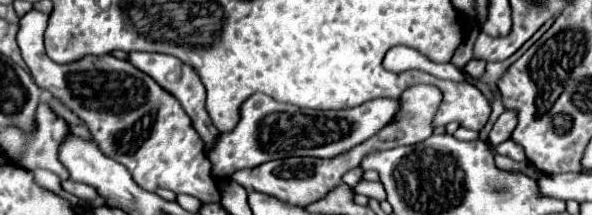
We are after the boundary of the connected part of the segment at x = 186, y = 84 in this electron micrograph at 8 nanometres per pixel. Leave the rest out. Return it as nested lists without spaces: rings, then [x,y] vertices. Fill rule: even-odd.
[[[130,53],[130,55],[128,55],[128,61],[130,61],[136,69],[144,71],[144,73],[150,75],[154,81],[158,81],[166,91],[170,91],[170,93],[180,101],[182,109],[184,109],[184,111],[188,113],[188,117],[192,119],[194,129],[200,133],[200,137],[202,137],[202,141],[204,141],[204,145],[206,145],[206,149],[208,149],[208,145],[210,145],[210,143],[214,141],[214,137],[218,135],[218,129],[212,125],[212,121],[210,121],[210,117],[208,117],[206,109],[204,109],[206,89],[204,89],[200,77],[196,75],[196,71],[194,71],[192,67],[188,67],[186,63],[182,63],[180,59],[172,57],[172,55],[158,55],[158,53]]]

